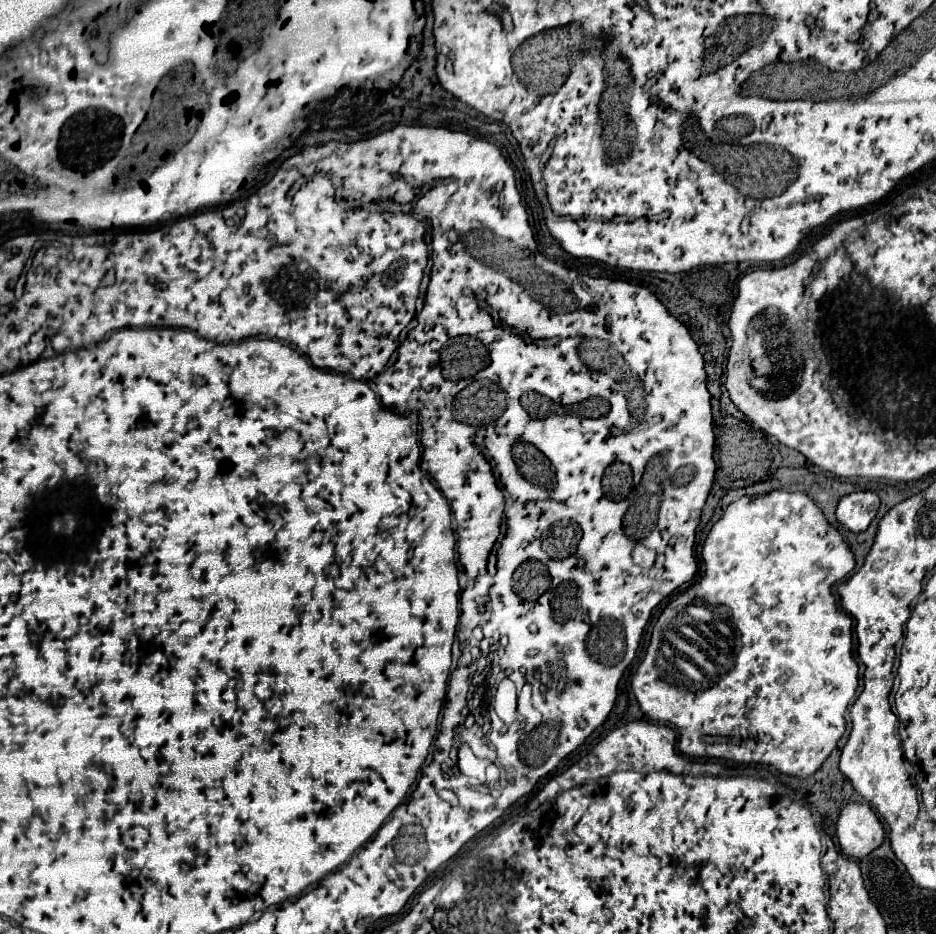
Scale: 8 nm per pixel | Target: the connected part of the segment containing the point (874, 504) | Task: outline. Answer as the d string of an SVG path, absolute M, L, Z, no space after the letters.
M852 492L840 500L836 518L844 528L852 532L864 532L876 518L878 506L880 498L876 492Z

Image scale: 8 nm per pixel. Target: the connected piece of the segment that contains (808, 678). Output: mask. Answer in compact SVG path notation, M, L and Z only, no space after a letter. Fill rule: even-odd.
M772 490L768 494L758 494L758 496L742 496L736 502L728 504L722 518L710 528L708 538L702 546L702 560L704 560L704 578L698 584L698 588L688 590L686 594L678 596L672 600L660 614L650 646L646 650L644 660L638 664L636 674L632 676L632 692L642 708L642 712L654 720L668 724L676 728L678 732L678 750L682 756L688 758L716 758L716 760L726 760L726 762L738 762L738 764L766 764L778 770L780 774L786 776L796 776L796 778L810 778L820 766L826 762L830 752L836 748L838 740L842 738L846 730L846 710L856 696L858 688L858 664L852 656L852 620L848 614L842 614L836 604L836 594L834 586L852 572L856 566L854 554L848 546L848 542L842 538L842 534L826 520L822 510L814 504L810 496L804 492L784 492L784 490ZM694 600L700 600L706 606L710 618L706 624L696 624L696 636L684 636L676 622L678 614L686 610Z

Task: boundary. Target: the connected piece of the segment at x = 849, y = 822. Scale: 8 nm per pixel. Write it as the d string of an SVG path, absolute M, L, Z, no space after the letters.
M846 804L838 818L838 840L850 858L870 856L886 838L886 830L868 804Z

